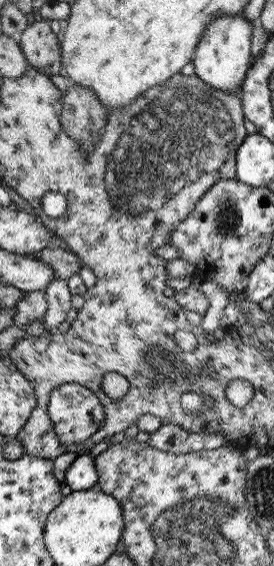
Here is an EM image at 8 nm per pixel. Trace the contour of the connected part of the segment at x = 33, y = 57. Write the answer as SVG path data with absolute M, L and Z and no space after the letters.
M48 20L35 21L32 25L28 25L22 31L19 40L29 64L47 77L63 73L60 44L60 40L50 29Z

